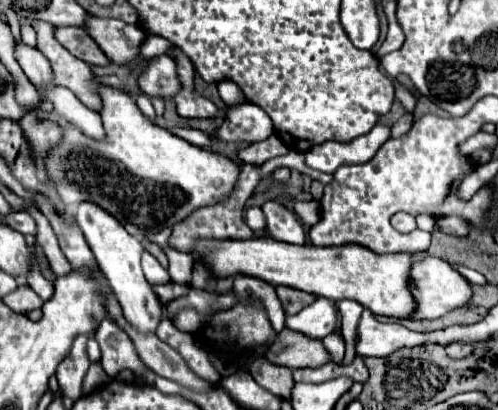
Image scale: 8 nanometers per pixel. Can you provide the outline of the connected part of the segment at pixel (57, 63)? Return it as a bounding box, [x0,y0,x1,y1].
[37,21,101,111]

